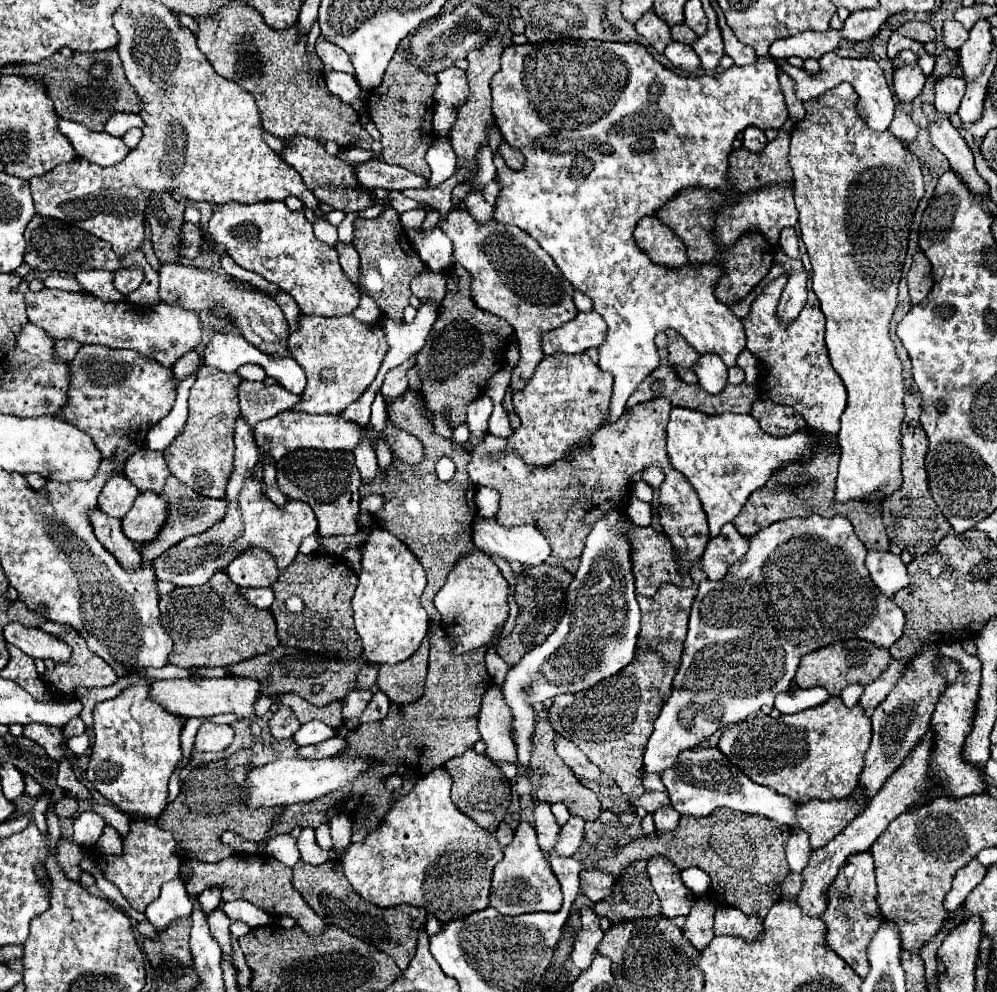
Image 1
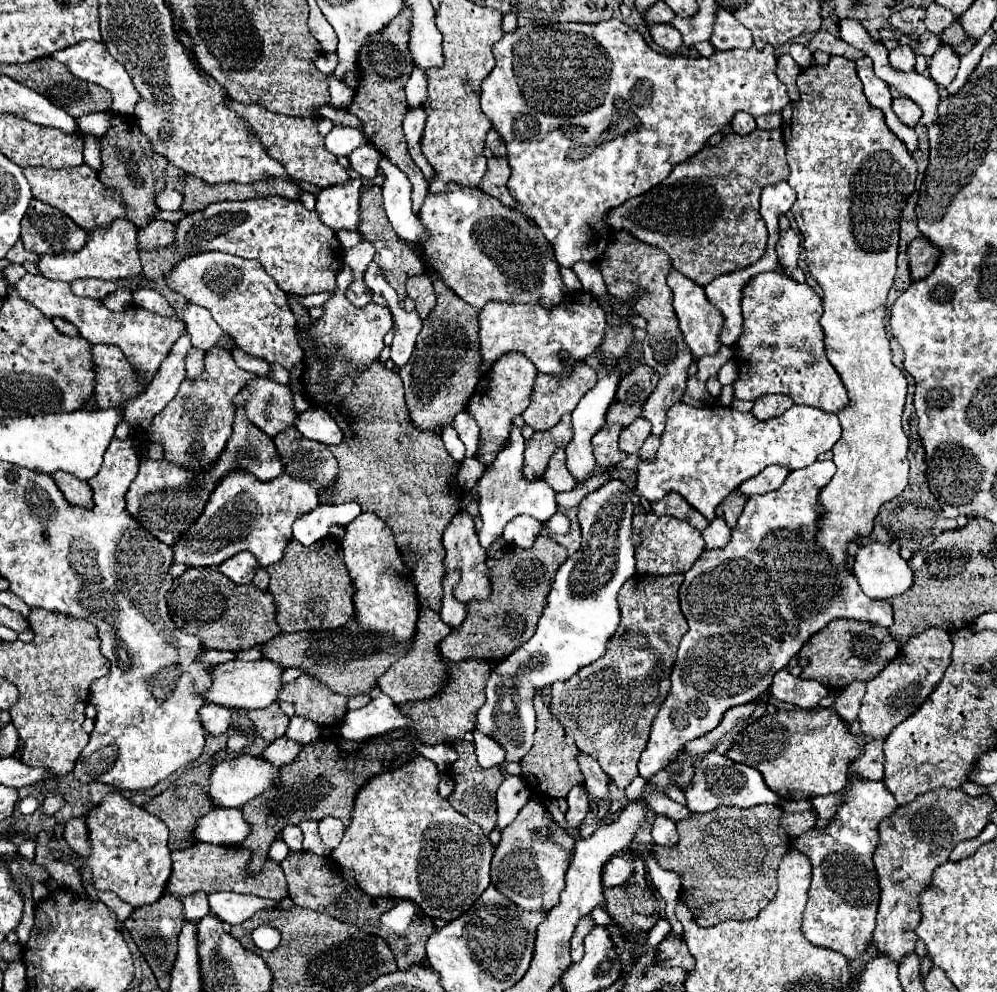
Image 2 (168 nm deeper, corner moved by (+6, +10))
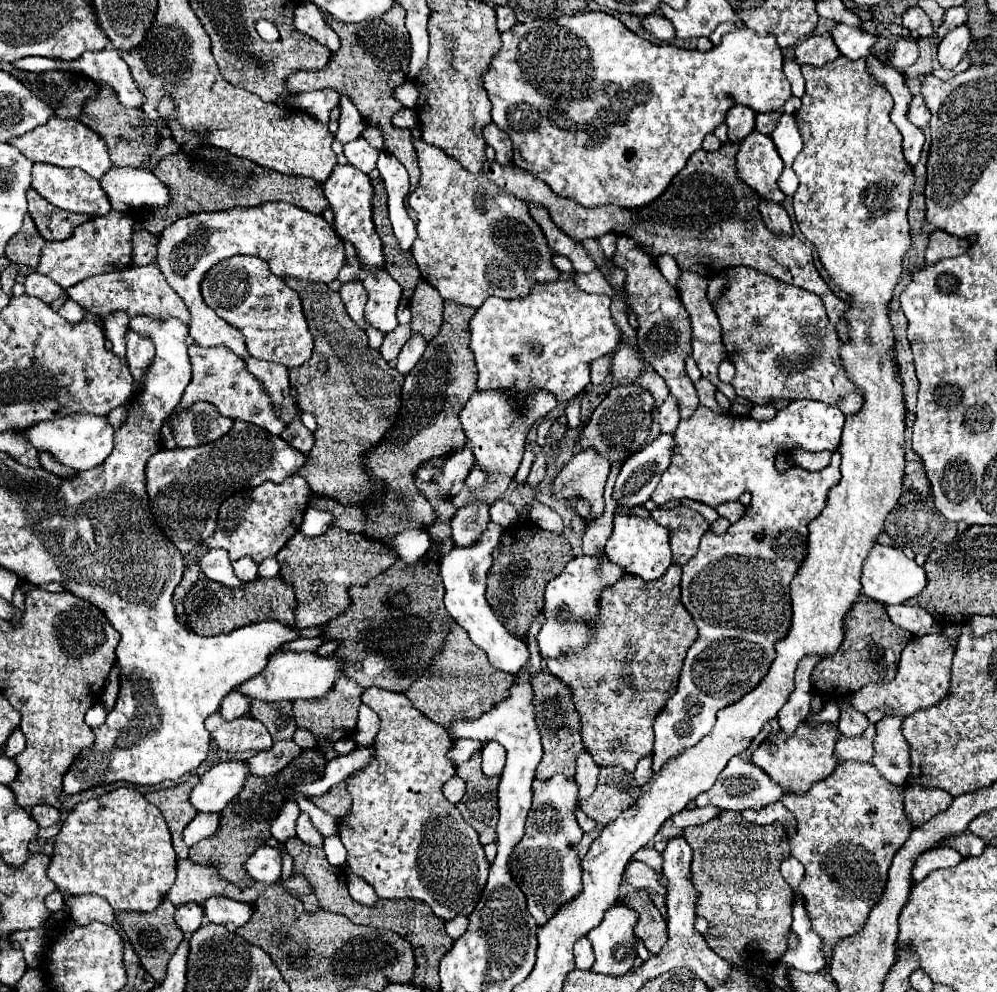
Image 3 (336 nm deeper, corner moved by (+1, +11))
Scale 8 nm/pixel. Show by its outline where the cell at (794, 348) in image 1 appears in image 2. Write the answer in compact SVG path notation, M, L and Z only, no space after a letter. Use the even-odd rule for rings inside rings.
M783 272L757 274L743 290L743 336L737 340L739 350L735 352L735 362L739 366L739 378L733 384L733 394L739 400L757 400L765 394L785 394L795 404L813 406L823 412L839 412L847 404L847 390L833 372L833 366L825 358L823 332L819 326L821 318L821 298L808 284L801 284L787 278Z

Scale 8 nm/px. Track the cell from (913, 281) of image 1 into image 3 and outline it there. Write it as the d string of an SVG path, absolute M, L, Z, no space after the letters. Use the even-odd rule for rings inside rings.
M938 229L930 235L930 243L926 249L926 263L936 263L938 259L944 259L944 257L962 255L968 251L968 247L970 247L968 239L948 235L946 231Z

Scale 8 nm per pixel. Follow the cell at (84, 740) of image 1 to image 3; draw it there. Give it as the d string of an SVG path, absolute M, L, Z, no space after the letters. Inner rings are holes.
M96 703L96 705L92 705L92 707L86 711L86 723L88 723L90 727L102 725L102 723L106 721L106 715L108 715L106 707L104 707L102 703Z

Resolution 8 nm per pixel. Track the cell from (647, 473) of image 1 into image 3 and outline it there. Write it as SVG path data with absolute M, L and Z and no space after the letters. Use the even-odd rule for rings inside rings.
M668 395L666 401L658 409L658 423L662 433L674 433L678 423L680 423L680 411L678 411L678 401Z

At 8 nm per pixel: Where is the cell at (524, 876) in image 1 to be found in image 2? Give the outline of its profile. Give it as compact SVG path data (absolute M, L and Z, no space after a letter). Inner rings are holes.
M531 798L519 816L503 830L491 862L491 884L525 910L551 910L565 888L563 876L565 866L569 866L567 852L549 840L547 826L547 808Z

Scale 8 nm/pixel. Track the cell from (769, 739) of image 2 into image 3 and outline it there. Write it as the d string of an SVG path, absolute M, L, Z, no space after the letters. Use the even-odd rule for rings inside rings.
M804 723L798 725L796 733L792 737L786 737L784 733L770 735L752 755L752 761L764 769L772 781L782 785L784 791L788 793L806 793L810 787L822 779L826 779L834 769L836 769L836 759L834 759L834 745L838 739L838 729L830 725L818 725L816 729L810 729Z

